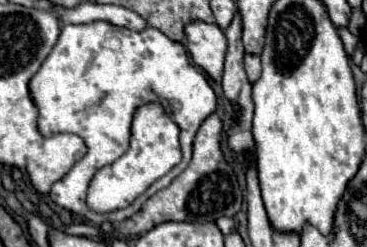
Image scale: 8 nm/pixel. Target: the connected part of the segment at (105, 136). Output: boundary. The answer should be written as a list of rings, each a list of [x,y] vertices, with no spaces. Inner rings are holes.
[[[105,20],[91,24],[65,24],[55,48],[45,58],[39,72],[31,78],[29,92],[39,110],[37,124],[43,136],[73,132],[79,134],[89,148],[85,158],[79,160],[57,184],[53,184],[49,194],[51,200],[97,226],[105,220],[117,224],[133,216],[139,212],[145,200],[169,186],[171,180],[187,168],[193,154],[193,140],[201,122],[217,108],[217,96],[213,88],[209,86],[205,74],[189,62],[181,42],[169,40],[163,32],[151,26],[143,32],[133,32]],[[143,102],[161,102],[169,116],[179,124],[183,160],[163,178],[159,178],[149,190],[145,190],[129,208],[111,214],[93,212],[87,206],[89,182],[99,168],[117,160],[128,150],[131,118],[135,108]]]

